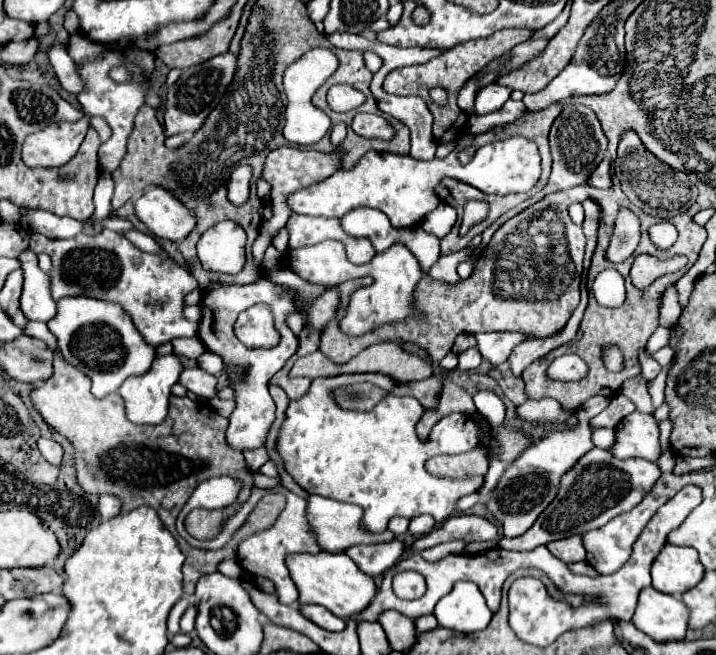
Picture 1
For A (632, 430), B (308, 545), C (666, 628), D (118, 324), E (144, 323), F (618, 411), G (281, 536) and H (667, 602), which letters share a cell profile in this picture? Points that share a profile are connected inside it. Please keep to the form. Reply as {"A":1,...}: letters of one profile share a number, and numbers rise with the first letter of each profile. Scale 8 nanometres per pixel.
{"A":1,"B":2,"C":3,"D":4,"E":5,"F":6,"G":2,"H":3}

